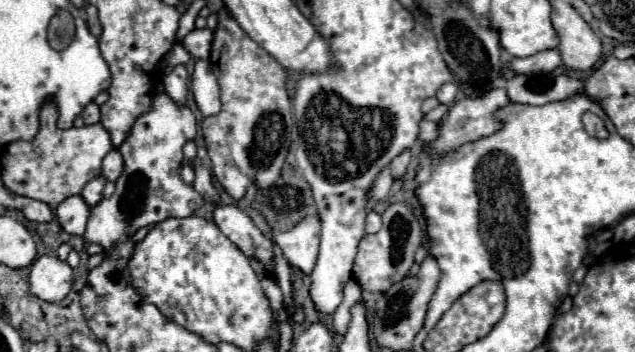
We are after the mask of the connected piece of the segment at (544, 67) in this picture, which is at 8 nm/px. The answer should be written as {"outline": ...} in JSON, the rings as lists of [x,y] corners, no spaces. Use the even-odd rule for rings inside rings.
{"outline":[[[548,49],[548,51],[540,51],[536,55],[530,55],[524,59],[512,59],[510,69],[516,73],[550,73],[560,65],[562,65],[560,51]]]}

